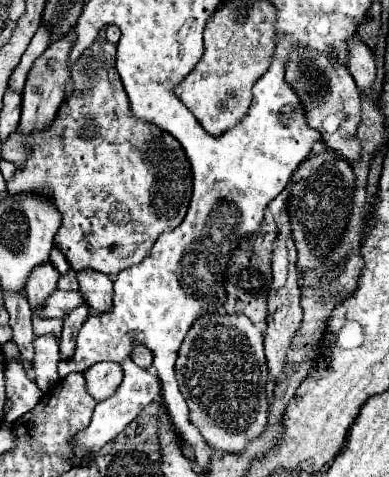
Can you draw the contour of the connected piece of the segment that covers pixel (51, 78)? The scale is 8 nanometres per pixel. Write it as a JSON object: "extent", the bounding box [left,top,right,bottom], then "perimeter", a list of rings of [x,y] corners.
{"extent":[18,33,76,137],"perimeter":[[[70,33],[64,39],[54,41],[40,55],[40,59],[32,65],[32,69],[28,73],[28,81],[26,81],[24,91],[22,91],[22,119],[20,119],[20,125],[18,125],[18,131],[22,133],[22,137],[32,135],[32,131],[42,131],[42,129],[46,129],[54,123],[58,107],[62,105],[62,99],[64,99],[64,85],[70,79],[70,71],[68,71],[66,61],[68,61],[68,53],[72,49],[74,37],[76,35]]]}

